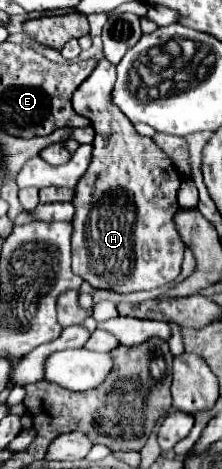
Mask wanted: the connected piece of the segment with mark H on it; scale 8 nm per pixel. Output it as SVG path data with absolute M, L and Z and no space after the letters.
M99 59L95 71L73 93L73 109L87 117L95 129L93 161L87 173L75 187L73 197L73 273L89 281L93 287L111 289L119 293L157 289L177 279L181 273L183 249L177 229L173 227L173 215L179 209L177 189L181 175L173 167L171 159L153 143L135 131L129 119L111 103L111 91L115 85L115 67L107 59Z

